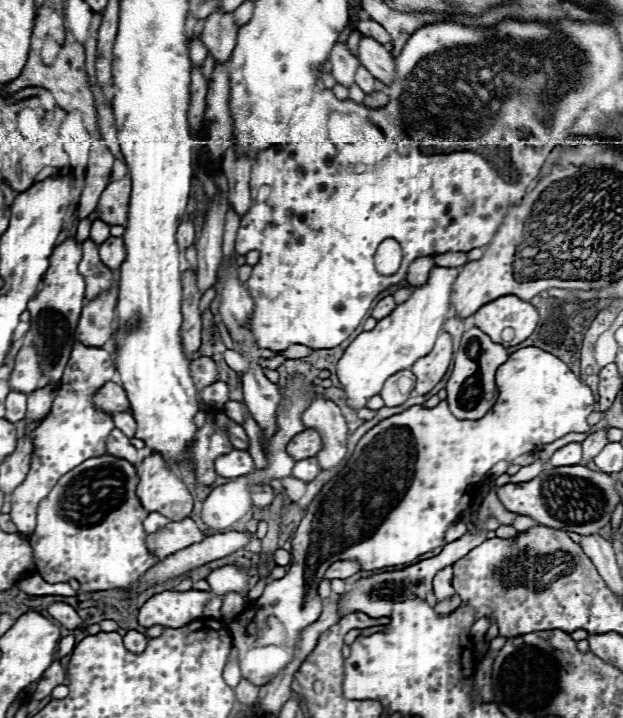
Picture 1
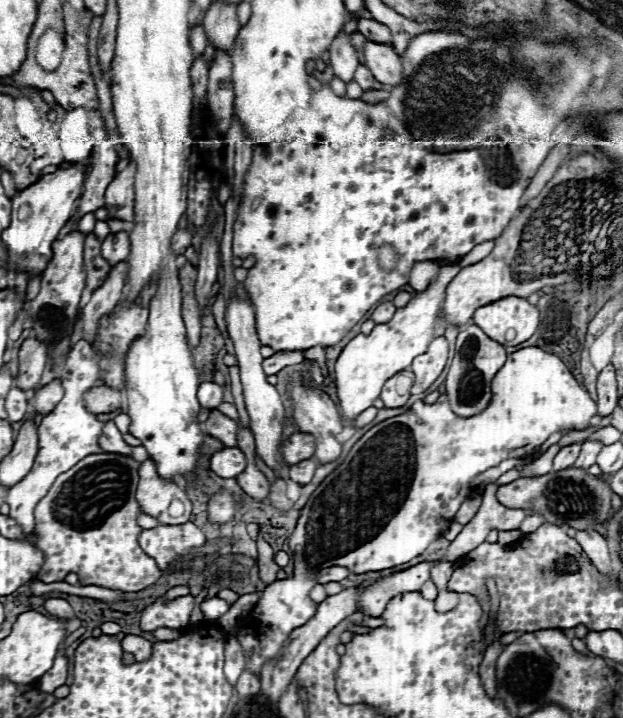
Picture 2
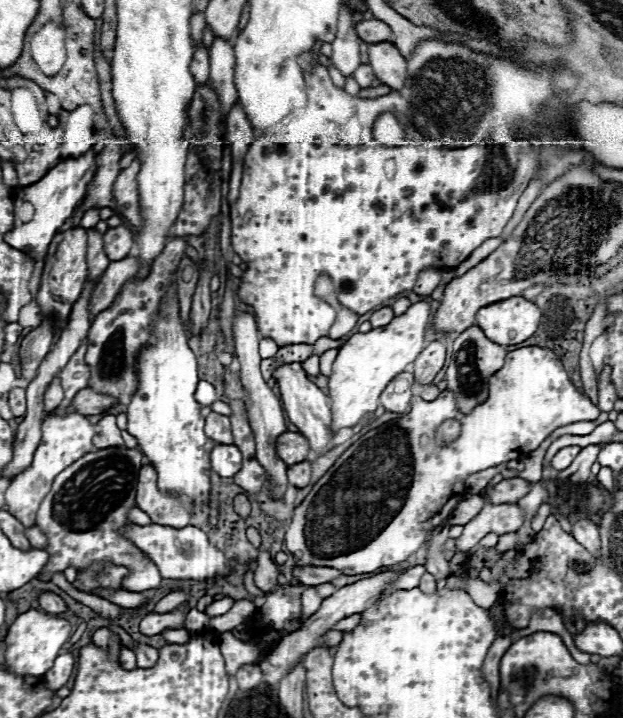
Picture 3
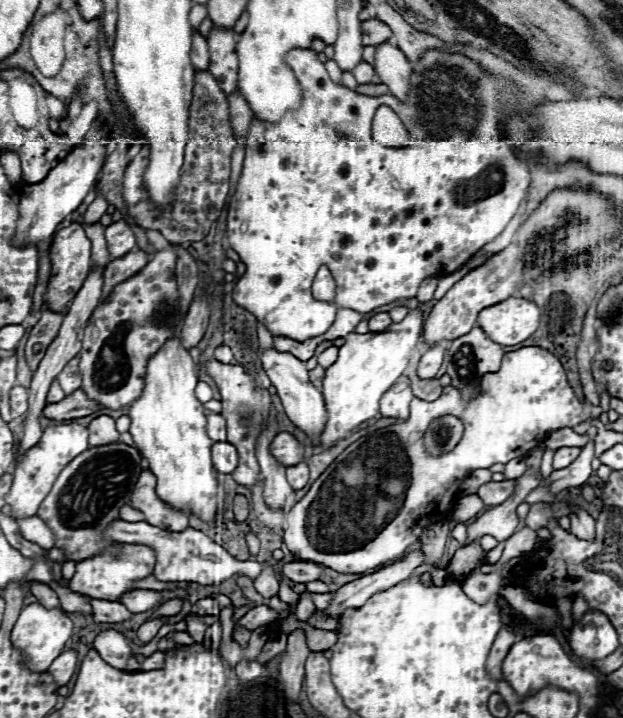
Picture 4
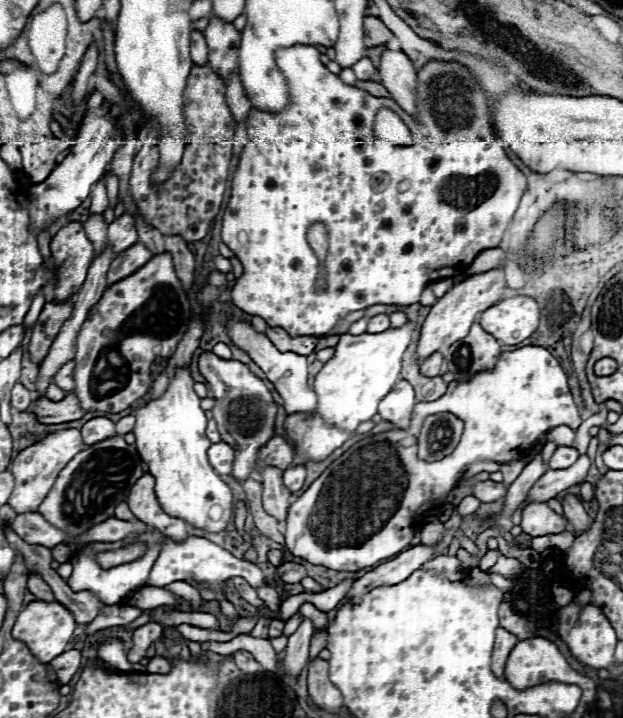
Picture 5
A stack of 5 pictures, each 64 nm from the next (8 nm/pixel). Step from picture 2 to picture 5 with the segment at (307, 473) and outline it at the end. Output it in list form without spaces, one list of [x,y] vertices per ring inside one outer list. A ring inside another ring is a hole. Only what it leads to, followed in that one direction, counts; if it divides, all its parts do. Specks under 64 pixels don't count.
[[[294,466],[294,468],[284,470],[284,486],[290,492],[298,492],[302,488],[302,484],[304,484],[304,478],[306,478],[304,466]]]

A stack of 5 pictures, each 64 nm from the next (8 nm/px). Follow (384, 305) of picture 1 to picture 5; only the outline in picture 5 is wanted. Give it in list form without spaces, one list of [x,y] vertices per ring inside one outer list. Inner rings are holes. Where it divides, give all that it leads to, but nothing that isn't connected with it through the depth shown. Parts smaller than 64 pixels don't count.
[[[378,314],[374,318],[370,318],[368,322],[368,334],[376,334],[376,332],[384,332],[390,328],[390,320],[386,314]]]

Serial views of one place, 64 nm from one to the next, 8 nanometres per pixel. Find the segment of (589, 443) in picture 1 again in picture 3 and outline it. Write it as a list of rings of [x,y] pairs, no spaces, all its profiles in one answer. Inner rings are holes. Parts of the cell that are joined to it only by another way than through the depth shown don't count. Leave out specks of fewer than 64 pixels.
[[[590,444],[590,446],[582,448],[582,452],[578,454],[578,458],[574,458],[574,462],[566,470],[556,472],[554,478],[556,480],[570,480],[572,484],[586,482],[590,478],[590,468],[596,462],[598,452],[600,452],[600,448],[596,444]]]

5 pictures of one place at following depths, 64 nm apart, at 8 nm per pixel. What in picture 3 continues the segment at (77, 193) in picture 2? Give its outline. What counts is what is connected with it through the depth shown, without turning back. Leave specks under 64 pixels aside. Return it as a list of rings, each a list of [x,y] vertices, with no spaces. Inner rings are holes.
[[[90,146],[82,156],[66,158],[64,162],[54,166],[42,180],[30,184],[18,192],[16,202],[14,202],[14,212],[16,212],[14,228],[6,234],[6,242],[12,248],[24,250],[24,252],[32,254],[34,258],[46,256],[48,244],[58,234],[64,220],[70,218],[74,208],[84,200],[86,188],[92,182],[92,176],[96,172],[96,156],[98,154],[96,154],[94,146]]]

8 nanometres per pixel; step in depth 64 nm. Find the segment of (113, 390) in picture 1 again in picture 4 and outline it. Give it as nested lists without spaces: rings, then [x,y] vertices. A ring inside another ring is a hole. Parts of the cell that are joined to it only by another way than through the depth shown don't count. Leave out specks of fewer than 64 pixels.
[[[76,390],[74,394],[66,396],[62,402],[46,404],[42,414],[50,420],[74,420],[74,418],[88,416],[90,412],[96,412],[98,408],[100,408],[98,402],[88,400],[82,390]]]

